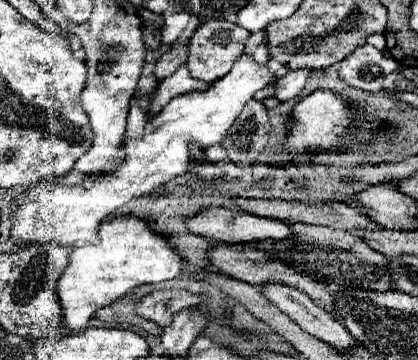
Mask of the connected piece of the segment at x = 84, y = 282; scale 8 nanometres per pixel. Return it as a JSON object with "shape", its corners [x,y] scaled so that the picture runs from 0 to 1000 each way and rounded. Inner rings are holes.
{"shape":[[[313,594],[251,617],[232,644],[227,672],[203,672],[199,683],[175,689],[170,733],[156,744],[156,756],[141,772],[136,800],[151,844],[160,922],[199,917],[213,883],[222,883],[232,856],[261,850],[270,833],[294,828],[318,800],[337,789],[376,789],[376,783],[414,778],[433,767],[433,756],[438,756],[438,717],[423,706],[419,683],[404,678],[400,656],[366,639],[352,622],[352,611]],[[213,739],[246,739],[251,750],[227,756]]]}

